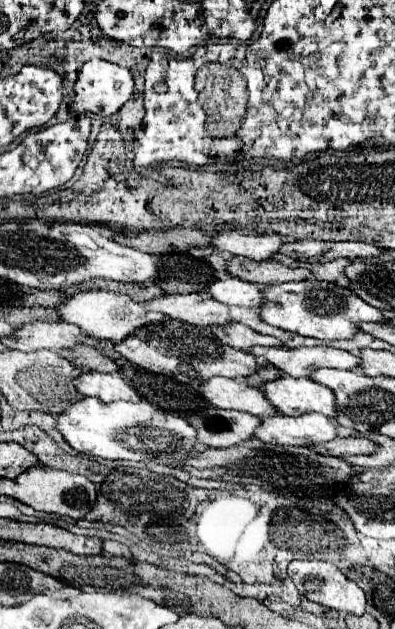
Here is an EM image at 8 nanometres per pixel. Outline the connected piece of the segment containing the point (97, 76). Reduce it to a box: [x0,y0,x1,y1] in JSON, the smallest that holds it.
[72,60,134,116]

